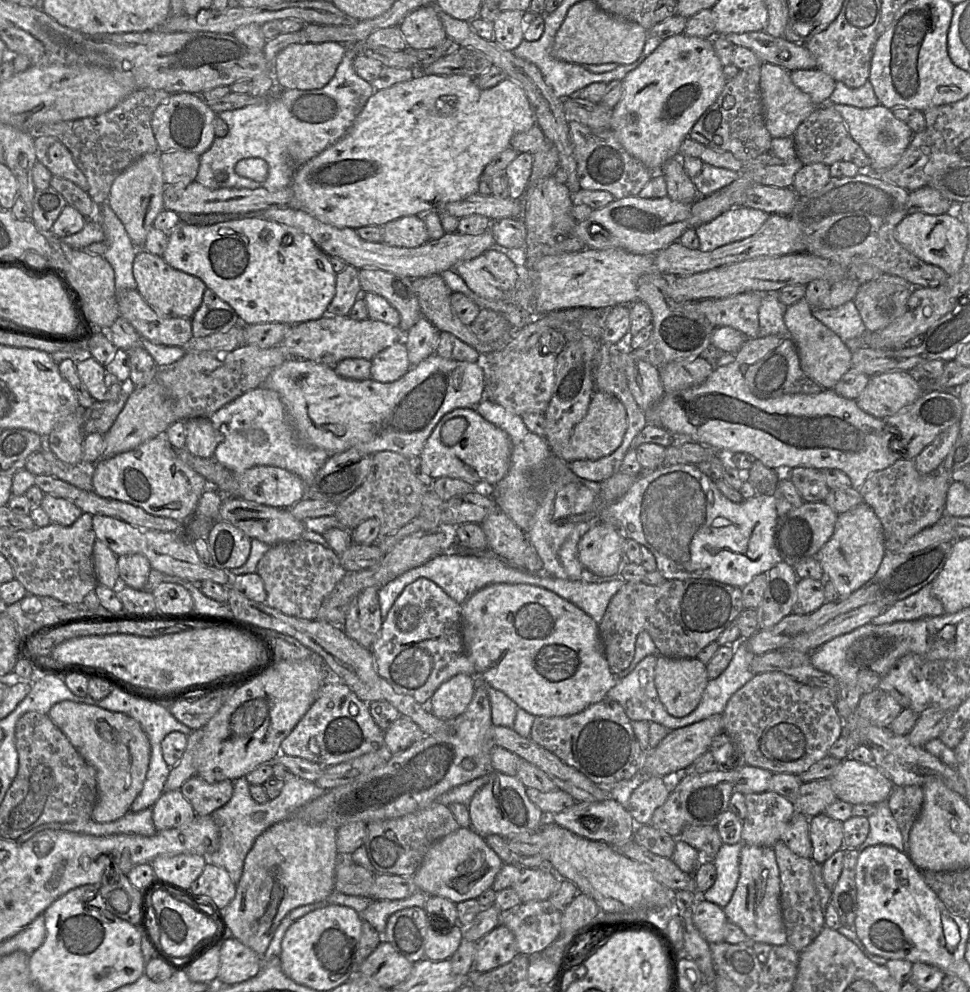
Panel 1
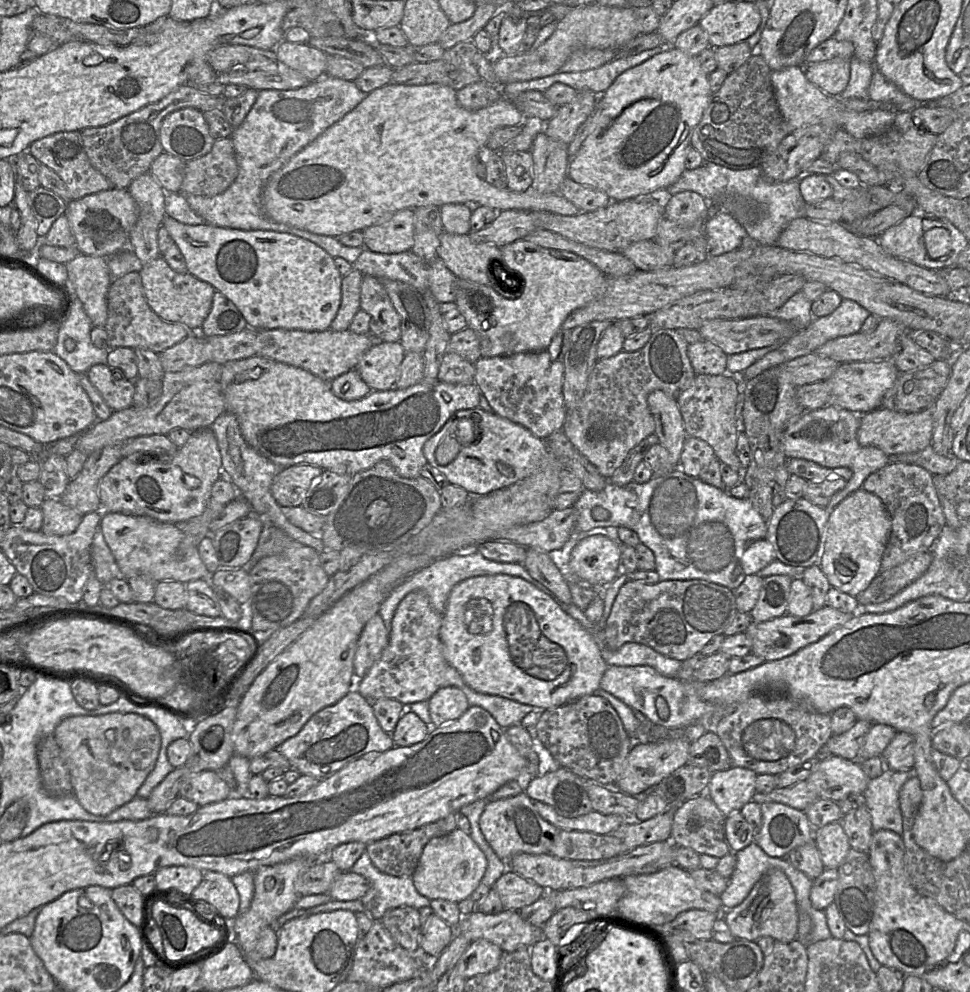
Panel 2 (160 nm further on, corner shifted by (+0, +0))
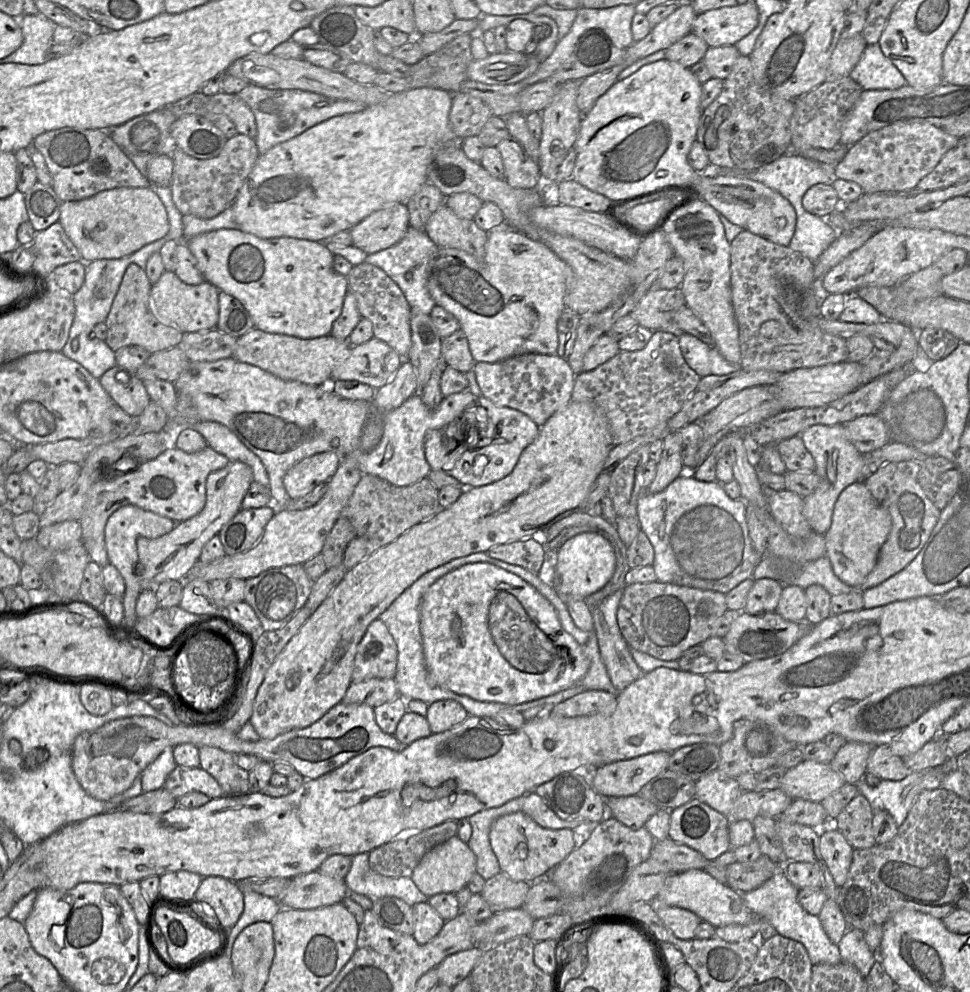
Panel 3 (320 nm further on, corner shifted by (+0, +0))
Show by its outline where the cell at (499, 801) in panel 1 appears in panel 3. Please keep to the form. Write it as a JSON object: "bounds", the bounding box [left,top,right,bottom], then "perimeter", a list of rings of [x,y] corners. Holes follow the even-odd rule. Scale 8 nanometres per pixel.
{"bounds":[490,811,576,882],"perimeter":[[[522,811],[497,818],[490,828],[490,844],[501,872],[514,880],[536,882],[548,878],[548,874],[576,847],[571,829],[547,829],[538,825]]]}

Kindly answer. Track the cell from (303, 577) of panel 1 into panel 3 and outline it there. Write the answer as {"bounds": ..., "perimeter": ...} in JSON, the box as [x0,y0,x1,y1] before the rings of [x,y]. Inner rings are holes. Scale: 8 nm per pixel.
{"bounds":[244,564,313,631],"perimeter":[[[302,564],[271,568],[245,580],[244,602],[254,610],[263,631],[276,630],[285,626],[305,605],[313,583]]]}

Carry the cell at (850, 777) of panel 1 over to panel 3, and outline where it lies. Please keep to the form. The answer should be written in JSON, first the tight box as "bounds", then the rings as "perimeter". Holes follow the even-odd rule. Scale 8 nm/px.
{"bounds":[780,760,846,801],"perimeter":[[[804,760],[786,771],[780,788],[793,800],[823,801],[846,781],[830,764]]]}

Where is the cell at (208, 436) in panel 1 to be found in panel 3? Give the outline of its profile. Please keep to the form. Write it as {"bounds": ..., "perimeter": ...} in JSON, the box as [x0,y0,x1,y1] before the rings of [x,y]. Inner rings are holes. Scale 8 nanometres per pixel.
{"bounds":[79,446,230,568],"perimeter":[[[210,446],[196,453],[187,453],[179,448],[163,451],[155,459],[139,466],[131,462],[131,473],[116,476],[121,470],[114,468],[105,473],[106,479],[97,480],[90,488],[83,514],[79,520],[81,540],[91,561],[101,568],[109,564],[104,531],[108,518],[125,505],[134,505],[146,511],[182,522],[197,515],[206,503],[206,479],[210,473],[226,467],[230,460]]]}

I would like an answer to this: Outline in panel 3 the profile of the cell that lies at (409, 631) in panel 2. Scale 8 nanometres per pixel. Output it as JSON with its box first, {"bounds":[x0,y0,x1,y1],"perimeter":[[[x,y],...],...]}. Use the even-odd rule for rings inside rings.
{"bounds":[341,678,399,707],"perimeter":[[[371,678],[359,683],[351,683],[341,702],[345,704],[367,704],[374,707],[391,702],[399,697],[394,678]]]}

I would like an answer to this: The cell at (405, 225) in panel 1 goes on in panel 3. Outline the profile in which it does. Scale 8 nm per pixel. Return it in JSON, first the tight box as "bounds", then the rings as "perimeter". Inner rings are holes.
{"bounds":[349,203,409,255],"perimeter":[[[393,203],[371,213],[349,232],[353,246],[369,255],[397,244],[409,227],[409,211],[405,203]]]}

